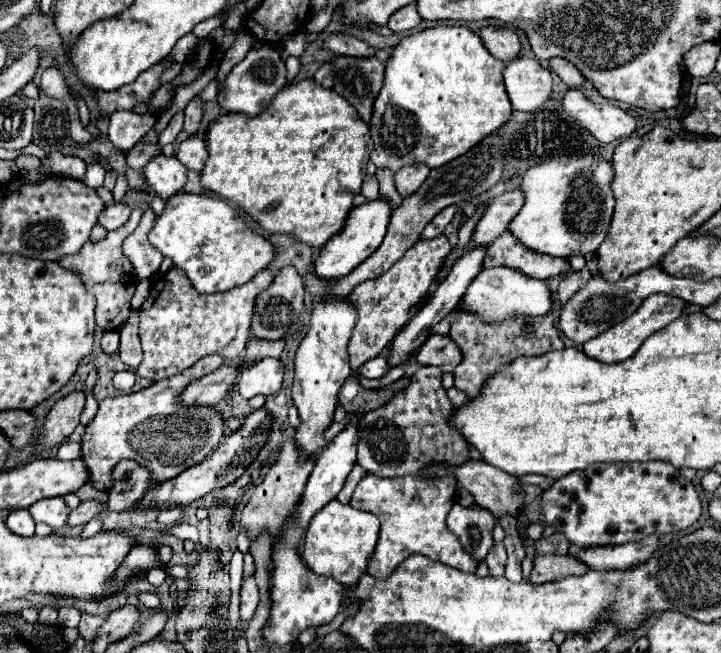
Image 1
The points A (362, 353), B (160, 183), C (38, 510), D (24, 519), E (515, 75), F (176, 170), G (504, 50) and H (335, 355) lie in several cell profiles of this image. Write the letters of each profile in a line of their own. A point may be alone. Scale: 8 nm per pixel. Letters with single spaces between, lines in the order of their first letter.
A
B F
C
D
E
G
H

